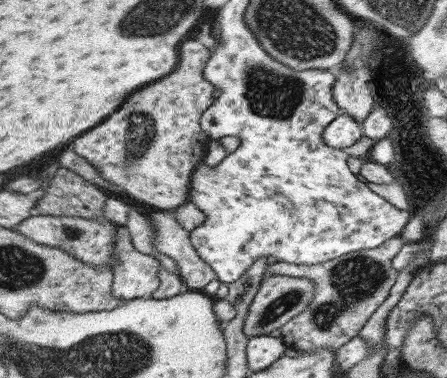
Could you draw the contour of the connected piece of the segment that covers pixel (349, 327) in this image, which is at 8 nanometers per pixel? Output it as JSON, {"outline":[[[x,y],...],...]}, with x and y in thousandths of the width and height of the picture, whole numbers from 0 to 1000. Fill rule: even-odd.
{"outline":[[[893,622],[879,624],[852,648],[709,696],[705,701],[655,701],[638,693],[600,698],[586,738],[606,728],[687,733],[700,749],[700,783],[691,804],[624,862],[629,902],[649,931],[700,931],[718,921],[752,926],[776,907],[817,860],[821,841],[870,783],[888,728],[877,720],[875,683],[911,638]]]}

